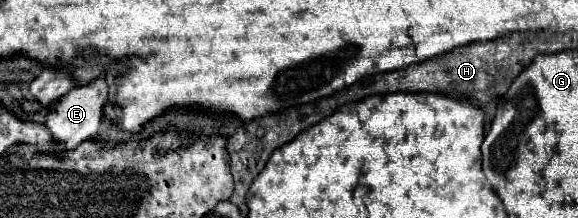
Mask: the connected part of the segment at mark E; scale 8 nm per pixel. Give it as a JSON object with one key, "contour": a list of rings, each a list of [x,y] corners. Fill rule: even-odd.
{"contour":[[[100,75],[100,89],[94,81],[90,81],[88,85],[80,85],[80,87],[74,87],[70,93],[66,93],[52,109],[50,109],[50,115],[46,119],[46,125],[52,133],[52,137],[56,141],[62,141],[62,143],[68,143],[68,149],[74,149],[78,147],[82,141],[86,139],[92,139],[98,129],[100,129],[100,123],[104,119],[104,105],[106,105],[106,99],[108,99],[108,83],[104,79],[104,75]]]}

